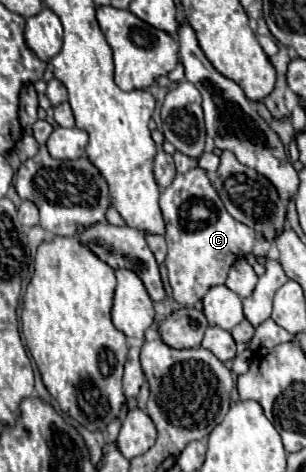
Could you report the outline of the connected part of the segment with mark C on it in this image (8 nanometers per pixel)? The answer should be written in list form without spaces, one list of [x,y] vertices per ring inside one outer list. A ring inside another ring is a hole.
[[[192,168],[186,174],[178,174],[174,184],[162,190],[160,208],[166,222],[166,268],[168,280],[172,286],[172,296],[176,302],[184,306],[198,304],[210,286],[218,286],[226,282],[226,274],[230,266],[248,254],[256,258],[264,258],[270,250],[272,242],[264,236],[258,236],[250,226],[234,220],[220,196],[216,194],[206,170]]]

